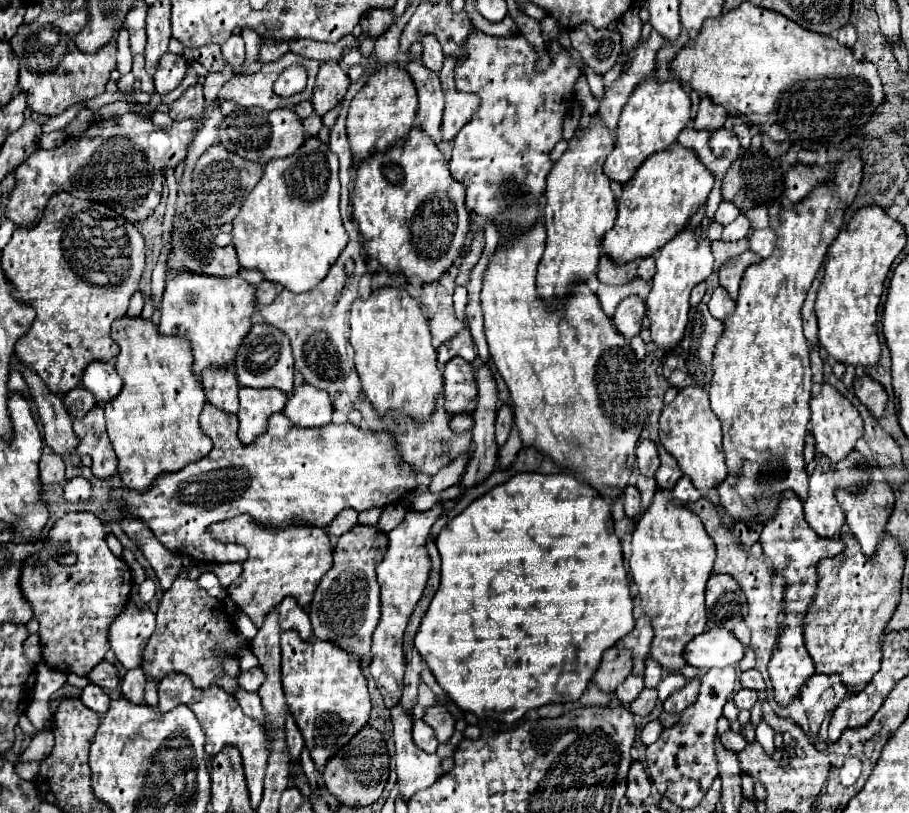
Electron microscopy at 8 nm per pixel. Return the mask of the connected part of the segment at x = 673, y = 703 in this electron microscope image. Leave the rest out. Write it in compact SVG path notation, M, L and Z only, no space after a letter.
M693 678L687 682L687 686L675 694L671 694L663 706L665 706L665 712L667 714L681 714L685 712L687 706L691 706L695 700L697 700L697 694L699 694L699 678Z

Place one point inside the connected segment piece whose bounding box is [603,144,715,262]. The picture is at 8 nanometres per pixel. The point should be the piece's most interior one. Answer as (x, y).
(656, 204)

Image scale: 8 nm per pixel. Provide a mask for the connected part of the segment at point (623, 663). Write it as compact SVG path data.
M615 644L603 654L603 660L593 676L593 684L605 692L611 694L615 688L631 674L631 658L627 650L621 650L621 644Z

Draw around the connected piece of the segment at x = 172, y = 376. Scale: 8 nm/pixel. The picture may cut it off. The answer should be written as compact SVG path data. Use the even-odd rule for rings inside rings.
M123 316L111 326L111 338L119 344L121 352L115 358L115 368L123 378L123 390L103 404L107 418L107 434L113 442L119 460L119 474L123 486L133 490L145 490L151 486L153 478L161 472L173 472L181 466L209 454L213 442L203 432L199 424L199 414L205 404L205 390L201 378L193 372L193 350L187 338L163 336L151 320L143 316Z

